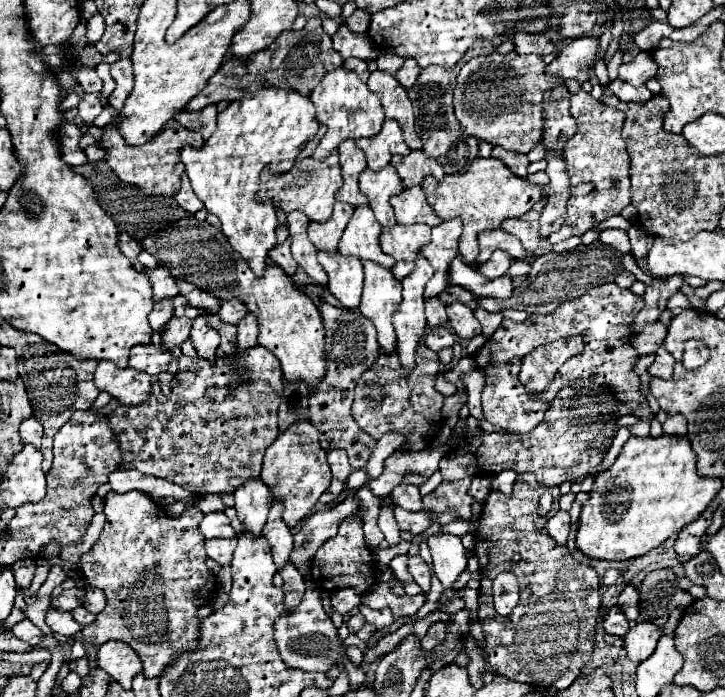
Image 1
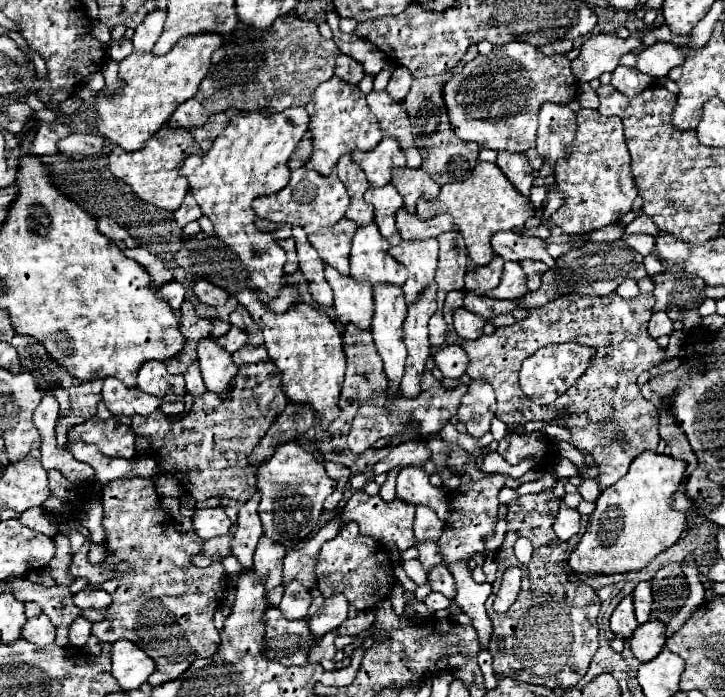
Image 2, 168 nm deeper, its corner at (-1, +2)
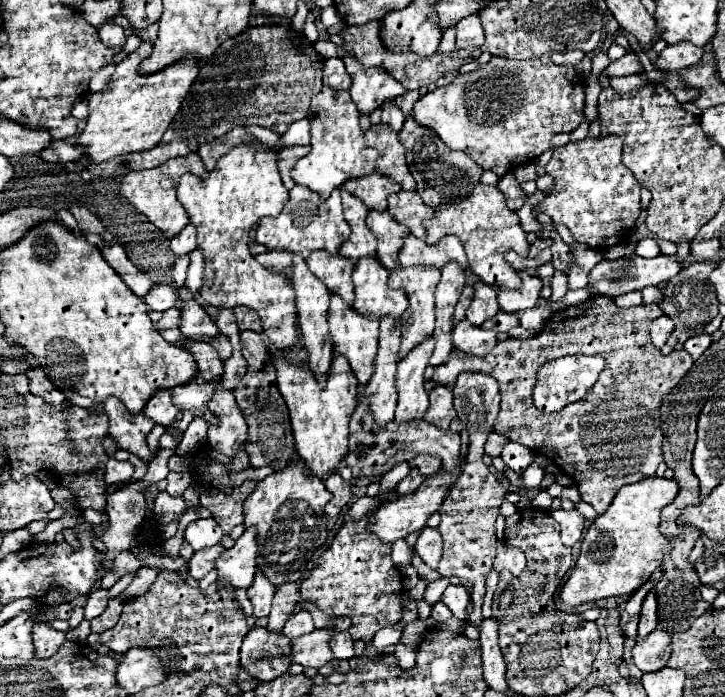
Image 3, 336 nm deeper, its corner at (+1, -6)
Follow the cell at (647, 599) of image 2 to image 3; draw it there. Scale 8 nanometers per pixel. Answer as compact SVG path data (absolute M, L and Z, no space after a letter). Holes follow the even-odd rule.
M650 591L642 603L640 611L640 623L638 623L638 641L642 641L650 631L656 629L656 595Z

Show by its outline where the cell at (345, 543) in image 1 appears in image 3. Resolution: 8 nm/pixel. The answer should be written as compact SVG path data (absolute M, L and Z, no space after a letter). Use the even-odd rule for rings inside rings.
M366 517L344 523L332 545L320 555L310 577L300 583L302 599L316 603L316 607L330 617L350 617L352 625L348 631L352 639L370 643L378 629L396 623L402 617L402 573L392 563L390 549L392 545L382 545L366 531Z

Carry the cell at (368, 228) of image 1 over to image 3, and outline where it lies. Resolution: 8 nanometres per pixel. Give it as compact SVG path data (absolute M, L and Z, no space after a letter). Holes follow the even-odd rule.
M368 255L356 263L352 273L354 279L354 309L366 315L392 315L400 317L408 307L408 297L402 289L388 287L388 269L378 257Z

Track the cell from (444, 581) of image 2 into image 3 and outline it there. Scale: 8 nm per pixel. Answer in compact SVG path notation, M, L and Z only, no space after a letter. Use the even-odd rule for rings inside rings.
M448 585L444 595L442 595L442 603L454 613L454 617L464 619L466 617L466 605L470 601L470 593L462 587L462 585Z

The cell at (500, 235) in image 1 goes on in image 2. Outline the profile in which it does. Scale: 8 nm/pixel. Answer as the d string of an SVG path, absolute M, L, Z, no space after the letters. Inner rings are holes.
M500 231L492 237L490 243L494 253L504 259L512 259L512 261L534 259L546 263L552 269L558 269L556 261L546 251L546 243L538 237L526 237L514 231Z

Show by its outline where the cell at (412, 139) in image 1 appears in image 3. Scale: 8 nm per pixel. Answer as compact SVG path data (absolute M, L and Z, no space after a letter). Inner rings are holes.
M386 123L370 125L370 129L364 133L366 145L380 151L376 169L382 175L392 177L402 185L402 189L416 189L416 181L410 175L410 169L406 165L406 149L394 129Z

